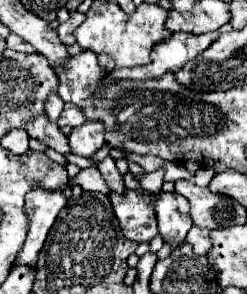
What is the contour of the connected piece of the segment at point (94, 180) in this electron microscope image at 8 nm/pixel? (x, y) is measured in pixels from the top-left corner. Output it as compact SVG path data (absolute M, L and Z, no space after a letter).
M91 166L91 168L81 170L75 178L71 178L71 180L67 182L65 188L69 188L69 186L81 186L81 188L87 190L87 192L101 192L101 194L109 194L109 192L111 192L111 188L109 188L107 182L103 180L103 176L101 176L101 172L97 170L97 166Z

